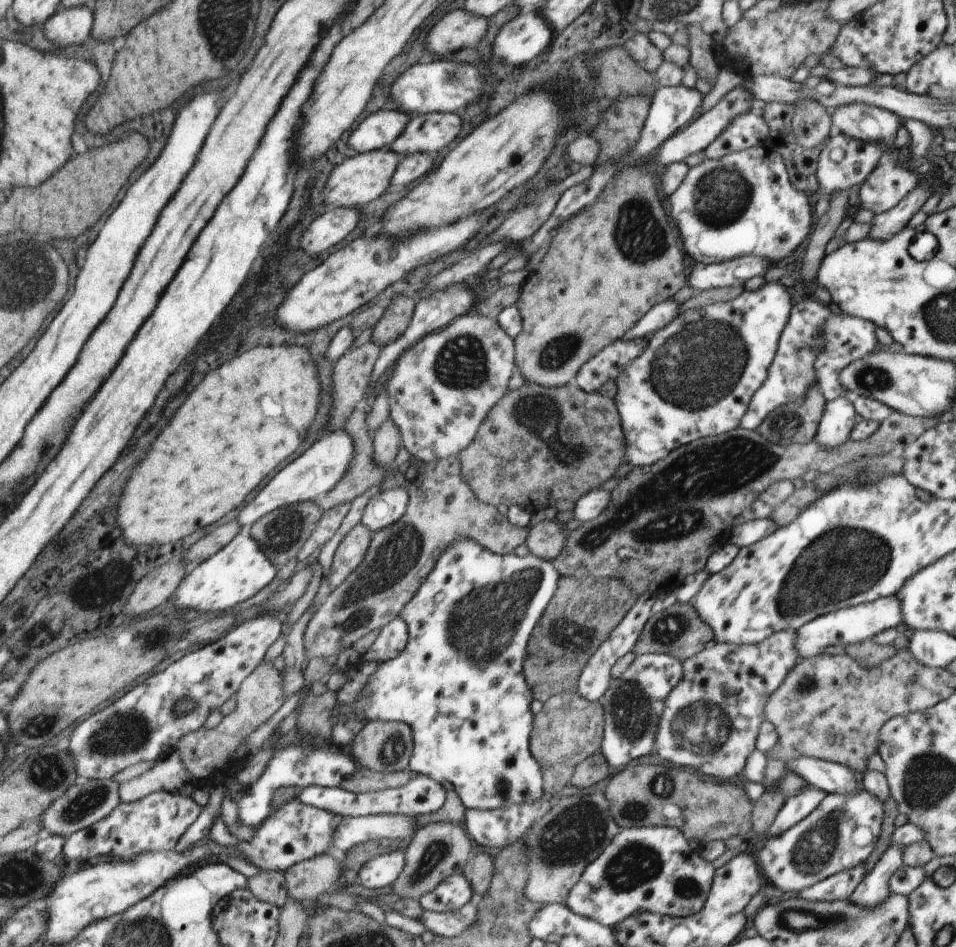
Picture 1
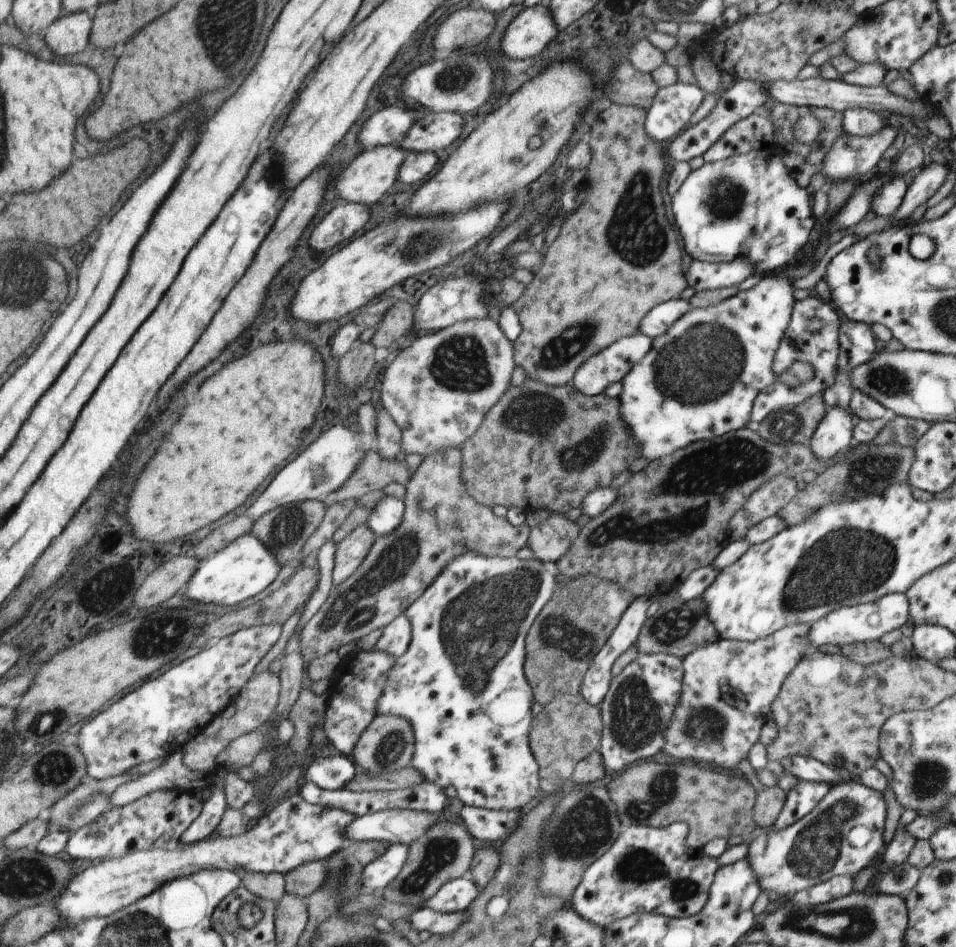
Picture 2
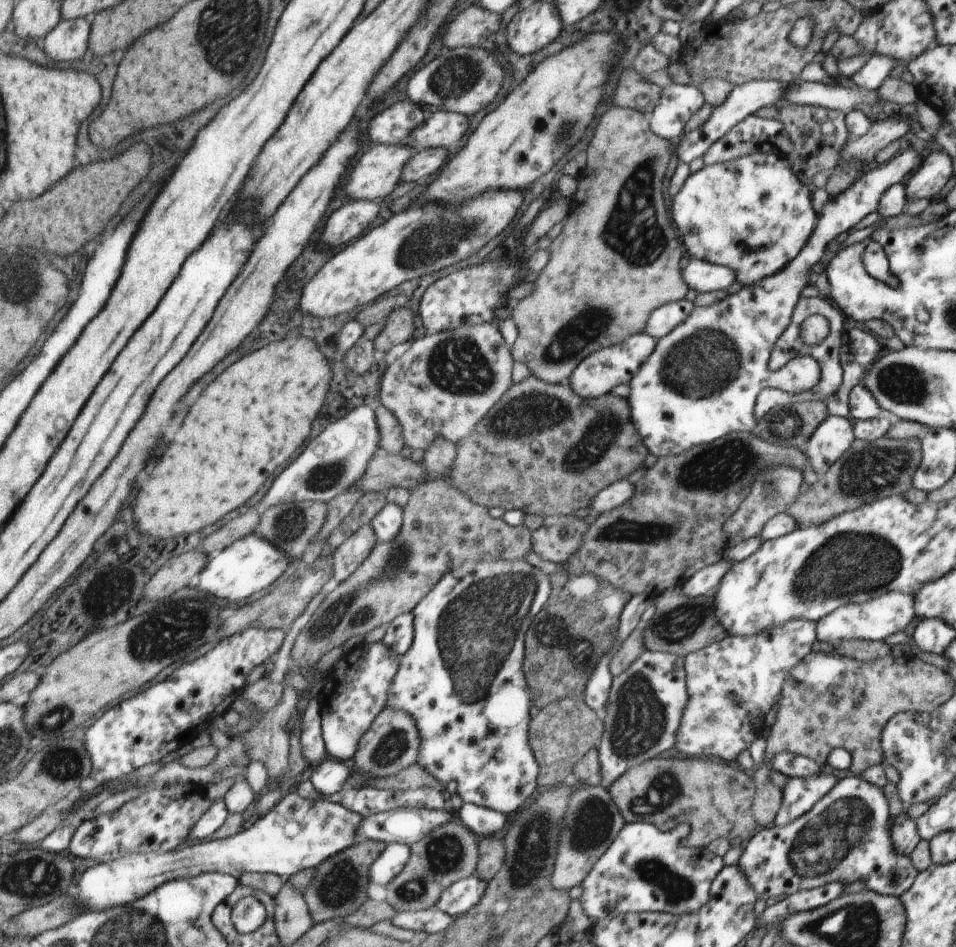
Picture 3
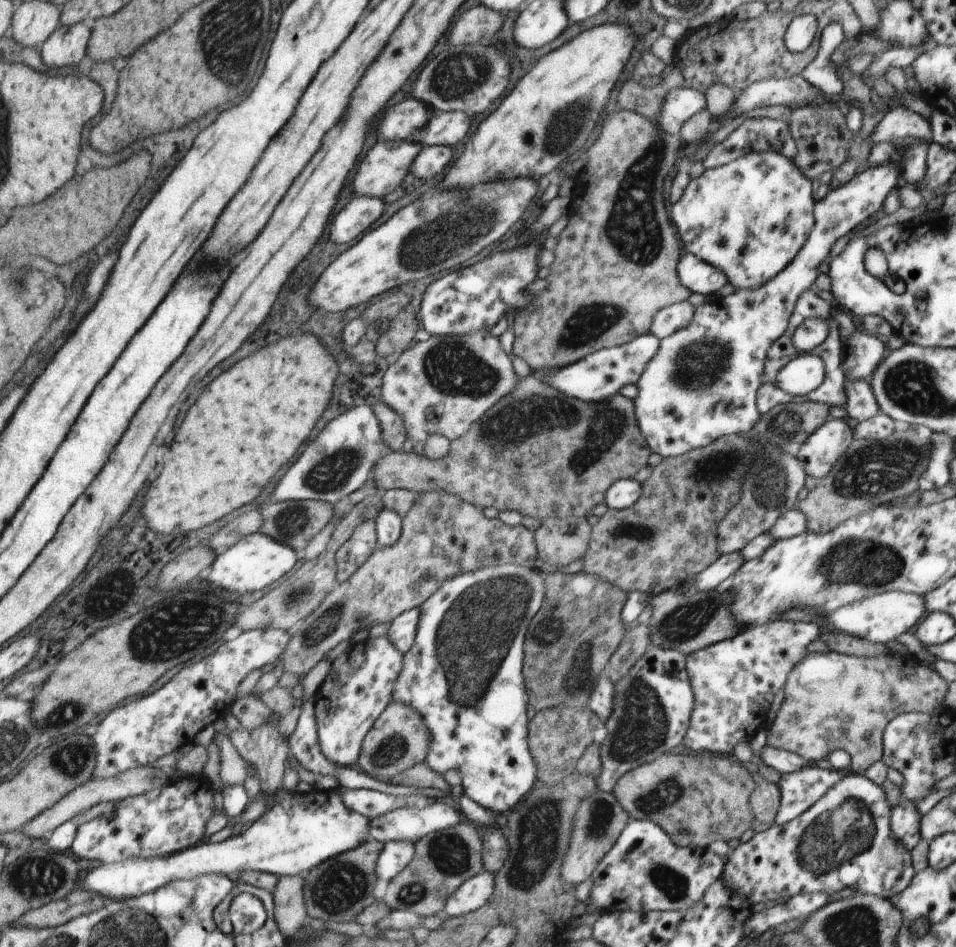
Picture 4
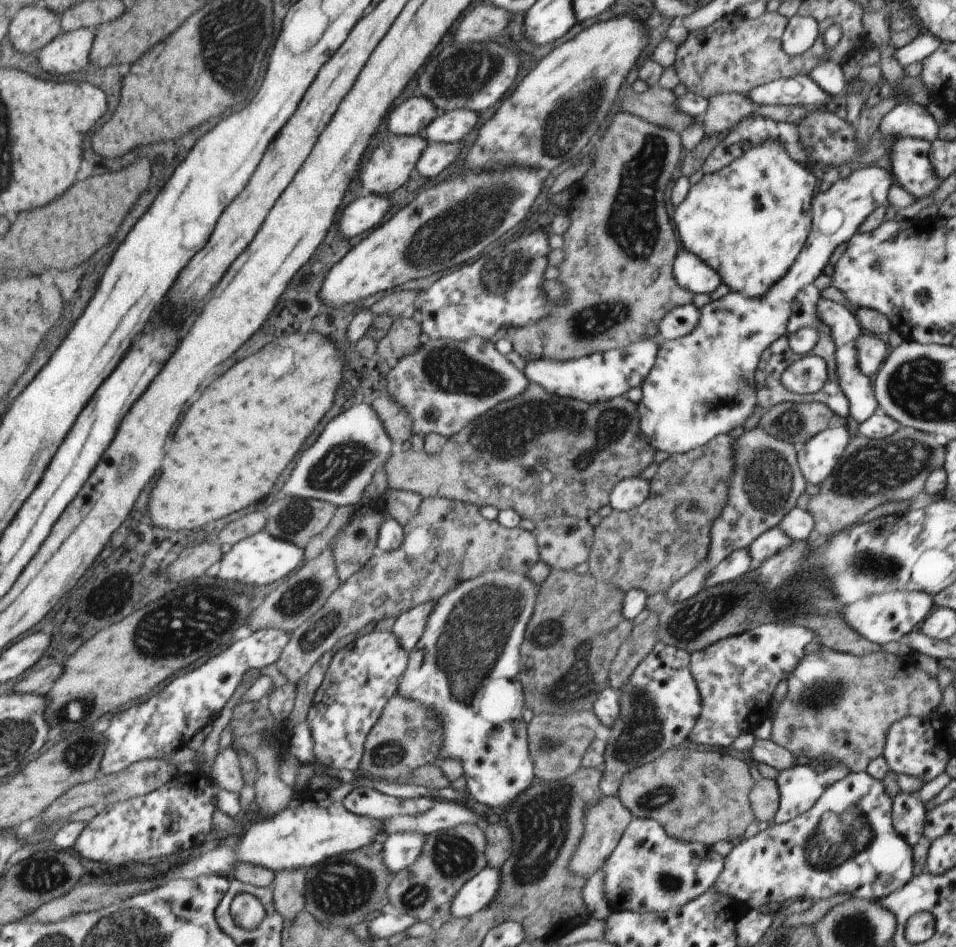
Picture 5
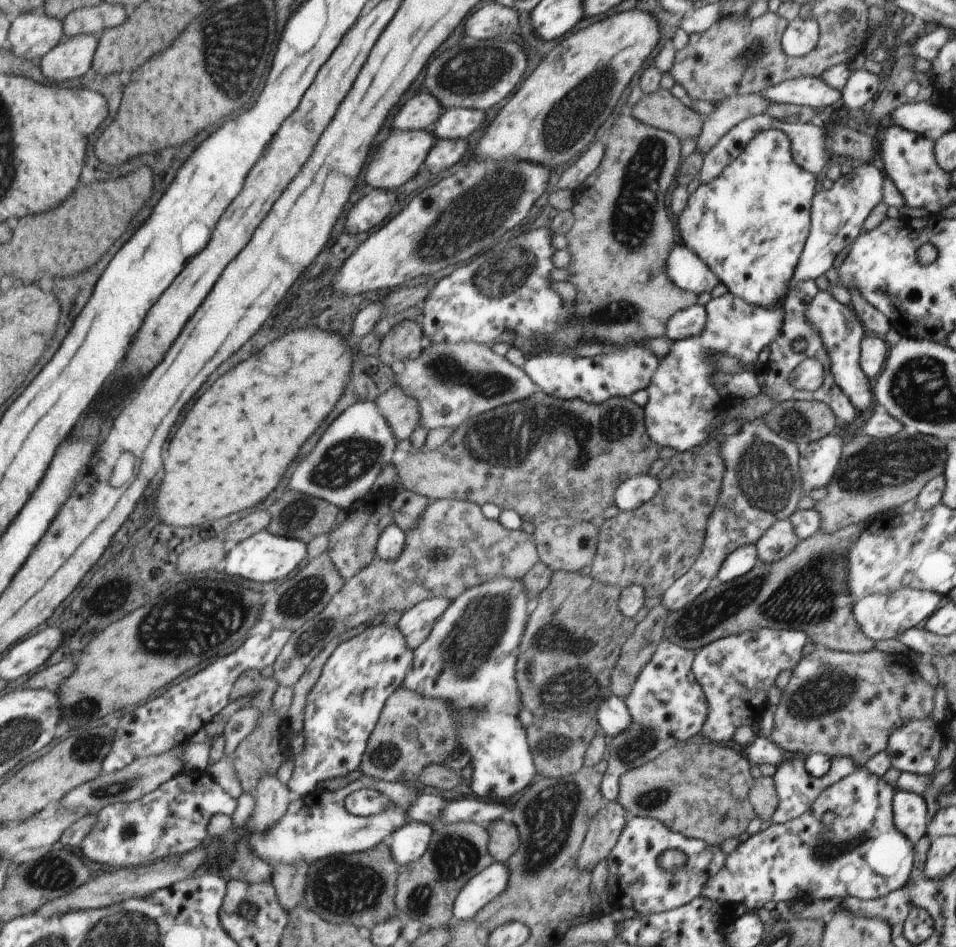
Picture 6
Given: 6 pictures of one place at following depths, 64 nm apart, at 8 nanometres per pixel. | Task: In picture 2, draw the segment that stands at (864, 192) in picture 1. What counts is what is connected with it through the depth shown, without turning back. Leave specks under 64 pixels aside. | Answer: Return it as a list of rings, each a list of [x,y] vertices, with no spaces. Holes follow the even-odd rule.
[[[891,177],[875,192],[871,210],[878,216],[892,217],[902,206],[908,187],[903,178]]]

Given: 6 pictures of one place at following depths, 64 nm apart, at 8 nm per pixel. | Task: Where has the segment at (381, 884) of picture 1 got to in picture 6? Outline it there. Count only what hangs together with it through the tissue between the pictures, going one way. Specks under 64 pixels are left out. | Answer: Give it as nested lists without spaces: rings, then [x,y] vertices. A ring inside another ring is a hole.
[[[411,821],[395,830],[387,840],[394,860],[400,866],[417,861],[428,850],[433,829],[428,823]]]

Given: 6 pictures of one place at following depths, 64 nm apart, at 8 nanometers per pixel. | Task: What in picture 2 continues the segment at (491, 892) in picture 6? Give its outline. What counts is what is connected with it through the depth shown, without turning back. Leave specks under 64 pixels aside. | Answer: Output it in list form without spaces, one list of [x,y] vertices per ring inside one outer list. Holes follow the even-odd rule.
[[[466,875],[459,879],[451,880],[425,904],[433,911],[441,913],[462,913],[482,893],[474,877]]]

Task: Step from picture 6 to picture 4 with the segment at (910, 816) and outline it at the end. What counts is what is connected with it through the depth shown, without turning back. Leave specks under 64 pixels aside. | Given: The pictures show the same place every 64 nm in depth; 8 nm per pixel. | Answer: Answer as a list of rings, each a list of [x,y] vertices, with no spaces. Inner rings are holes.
[[[904,796],[899,798],[892,815],[892,832],[909,851],[920,843],[920,815],[914,801]]]

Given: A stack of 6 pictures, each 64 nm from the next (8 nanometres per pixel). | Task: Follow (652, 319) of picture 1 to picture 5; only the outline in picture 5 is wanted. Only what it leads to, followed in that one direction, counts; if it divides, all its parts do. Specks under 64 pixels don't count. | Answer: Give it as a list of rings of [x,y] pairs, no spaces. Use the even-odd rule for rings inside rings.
[[[682,305],[673,308],[659,324],[658,339],[667,341],[690,334],[698,326],[701,310],[695,305]]]

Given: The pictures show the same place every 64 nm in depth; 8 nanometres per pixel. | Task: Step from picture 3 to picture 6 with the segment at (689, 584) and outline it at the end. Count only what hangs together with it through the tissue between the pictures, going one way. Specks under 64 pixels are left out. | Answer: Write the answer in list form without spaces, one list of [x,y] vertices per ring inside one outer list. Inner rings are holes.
[[[756,543],[745,544],[724,559],[723,566],[718,571],[715,583],[730,583],[735,578],[750,572],[758,564],[759,551]]]

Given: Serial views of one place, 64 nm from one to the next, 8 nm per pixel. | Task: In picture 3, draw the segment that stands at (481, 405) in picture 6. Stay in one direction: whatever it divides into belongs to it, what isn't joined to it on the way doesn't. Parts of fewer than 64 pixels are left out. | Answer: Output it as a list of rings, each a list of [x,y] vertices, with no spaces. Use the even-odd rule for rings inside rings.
[[[497,322],[482,323],[481,325],[466,325],[451,331],[444,331],[434,334],[427,334],[424,338],[415,340],[410,346],[409,350],[404,352],[404,355],[388,365],[385,373],[382,374],[380,390],[377,396],[376,403],[384,405],[390,412],[397,416],[398,422],[403,428],[403,439],[405,444],[410,446],[413,450],[420,448],[420,450],[426,450],[435,442],[438,438],[448,439],[454,444],[462,442],[464,438],[468,438],[471,432],[476,430],[476,426],[482,421],[496,403],[501,399],[500,396],[504,396],[510,388],[512,388],[512,356],[510,356],[510,350],[508,350],[508,344],[504,340],[504,336],[500,334]]]

